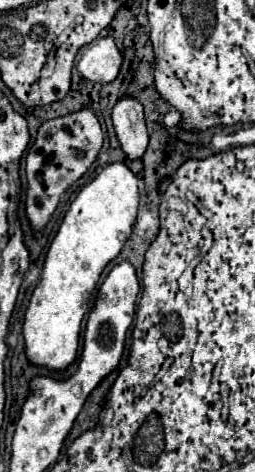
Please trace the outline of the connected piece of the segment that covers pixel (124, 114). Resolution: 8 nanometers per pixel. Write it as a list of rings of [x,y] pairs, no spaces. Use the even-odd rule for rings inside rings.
[[[123,98],[115,104],[113,128],[129,160],[137,160],[145,154],[149,144],[149,134],[145,128],[143,106],[135,98]]]

